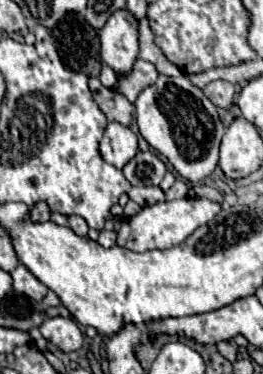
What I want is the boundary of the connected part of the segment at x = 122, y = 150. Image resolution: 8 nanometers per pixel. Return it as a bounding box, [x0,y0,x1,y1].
[99,123,139,169]

